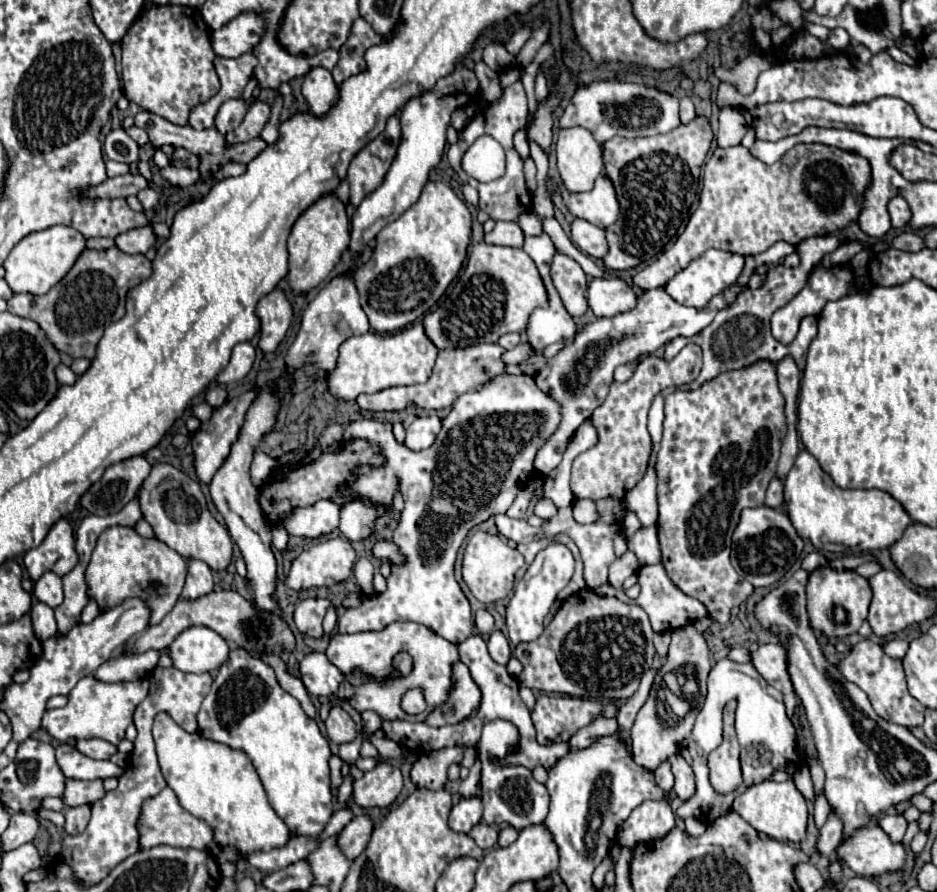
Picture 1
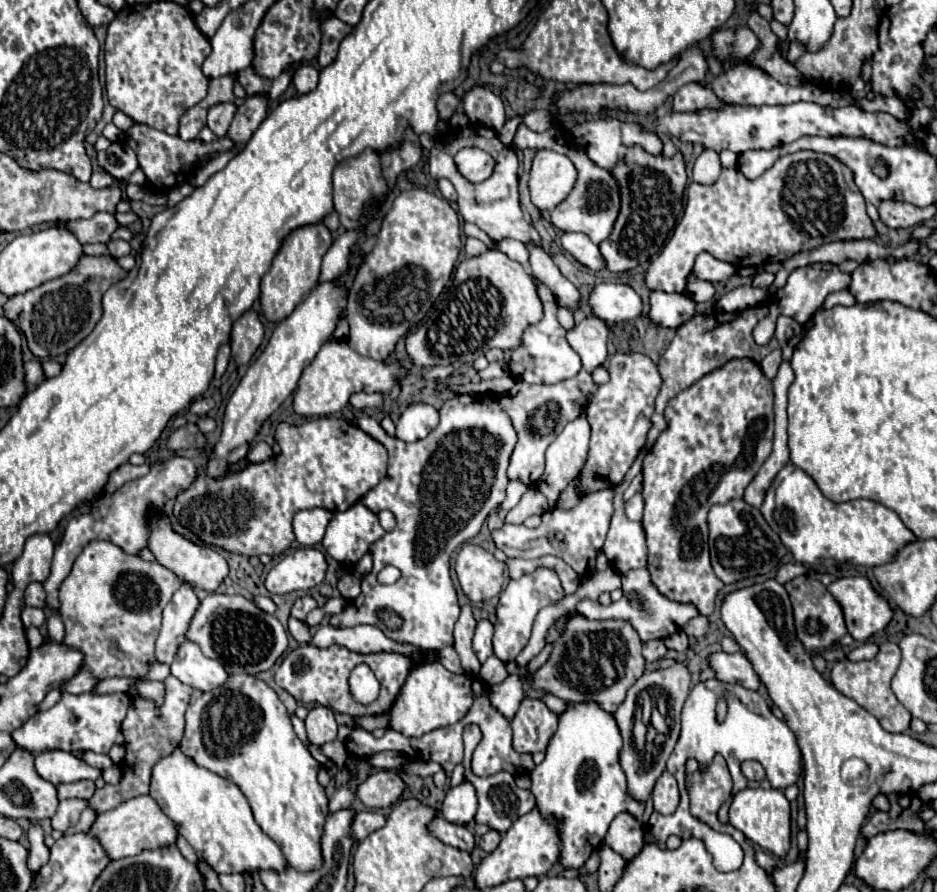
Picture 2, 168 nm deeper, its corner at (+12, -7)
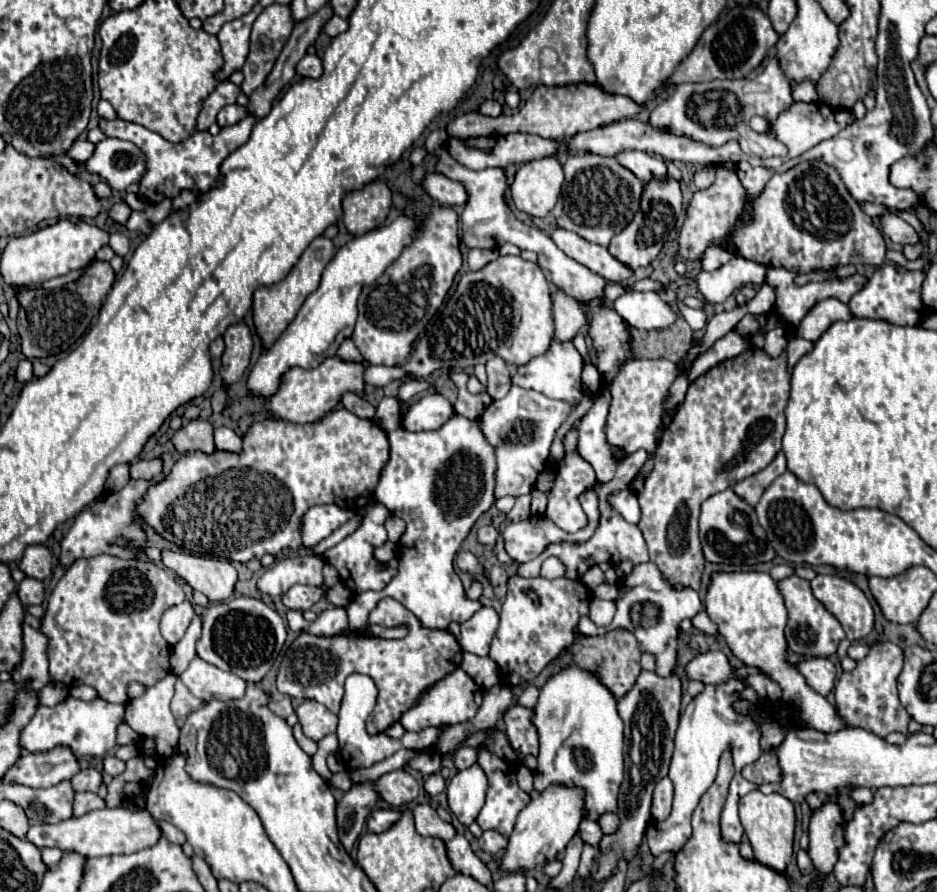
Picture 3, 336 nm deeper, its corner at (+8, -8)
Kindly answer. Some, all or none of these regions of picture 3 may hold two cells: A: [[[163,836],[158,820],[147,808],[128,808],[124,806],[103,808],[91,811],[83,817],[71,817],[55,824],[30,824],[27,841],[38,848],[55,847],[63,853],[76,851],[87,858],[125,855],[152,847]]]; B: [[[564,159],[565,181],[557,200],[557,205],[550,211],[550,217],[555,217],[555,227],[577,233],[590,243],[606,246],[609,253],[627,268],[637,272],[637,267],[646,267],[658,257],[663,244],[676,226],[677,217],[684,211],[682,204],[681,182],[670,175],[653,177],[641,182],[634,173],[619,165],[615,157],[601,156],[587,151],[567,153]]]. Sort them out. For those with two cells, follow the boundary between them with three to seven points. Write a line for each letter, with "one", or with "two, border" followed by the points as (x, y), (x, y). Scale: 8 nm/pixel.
A: one
B: two, border (644, 182), (639, 194), (638, 209), (628, 223), (610, 239), (607, 246)

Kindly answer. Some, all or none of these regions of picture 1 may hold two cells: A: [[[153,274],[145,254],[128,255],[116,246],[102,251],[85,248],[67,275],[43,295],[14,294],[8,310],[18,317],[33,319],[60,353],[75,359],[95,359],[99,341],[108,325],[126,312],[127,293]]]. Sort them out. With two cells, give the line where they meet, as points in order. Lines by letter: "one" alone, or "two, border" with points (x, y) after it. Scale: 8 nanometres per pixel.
A: one

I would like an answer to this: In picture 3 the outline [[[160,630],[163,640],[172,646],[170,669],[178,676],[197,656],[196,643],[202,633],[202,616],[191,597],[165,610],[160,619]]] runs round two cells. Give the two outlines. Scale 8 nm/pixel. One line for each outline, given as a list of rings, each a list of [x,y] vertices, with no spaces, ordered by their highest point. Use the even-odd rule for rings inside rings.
[[[187,597],[178,605],[172,605],[160,619],[161,636],[169,646],[175,646],[183,637],[189,625],[191,625],[198,607],[192,603],[191,597]]]
[[[196,613],[195,618],[189,628],[187,629],[185,636],[177,645],[172,646],[170,653],[170,669],[174,675],[180,675],[187,669],[189,663],[197,656],[196,643],[201,638],[202,633],[202,616],[201,613]]]

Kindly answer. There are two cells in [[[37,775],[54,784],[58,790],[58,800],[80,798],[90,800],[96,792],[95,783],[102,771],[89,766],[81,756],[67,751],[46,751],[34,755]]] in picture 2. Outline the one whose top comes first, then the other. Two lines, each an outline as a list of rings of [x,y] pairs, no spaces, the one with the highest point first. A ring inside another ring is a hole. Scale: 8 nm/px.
[[[46,751],[34,755],[34,767],[37,775],[57,787],[62,783],[78,780],[98,780],[102,771],[89,766],[81,756],[67,751]]]
[[[78,780],[77,782],[59,784],[58,800],[68,800],[69,798],[80,798],[90,800],[93,793],[96,792],[95,783],[92,780]]]

